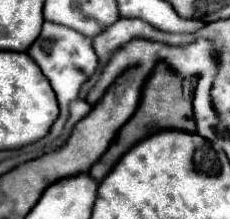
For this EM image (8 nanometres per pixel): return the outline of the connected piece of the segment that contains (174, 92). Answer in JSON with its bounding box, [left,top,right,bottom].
[90,63,196,181]

